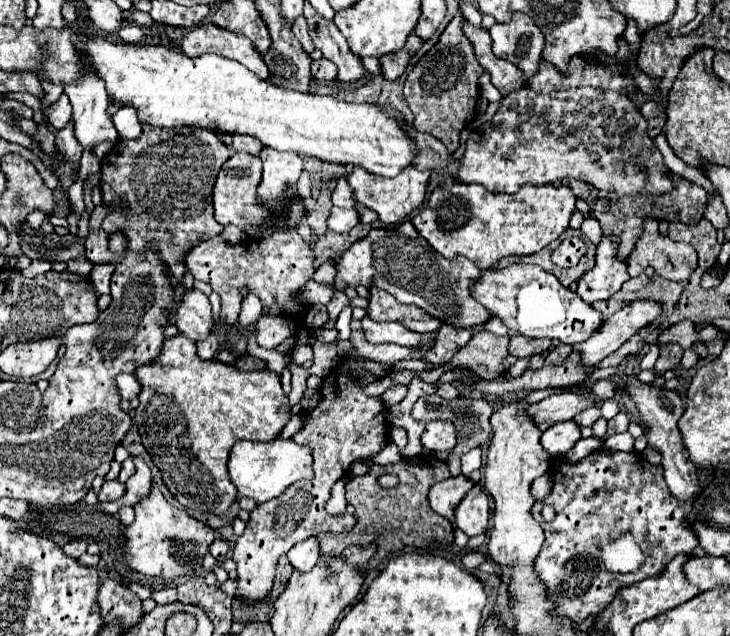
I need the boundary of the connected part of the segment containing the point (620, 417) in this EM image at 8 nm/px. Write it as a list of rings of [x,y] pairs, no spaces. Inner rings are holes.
[[[617,413],[613,419],[608,421],[607,435],[625,432],[628,430],[629,424],[629,417],[625,413]]]

